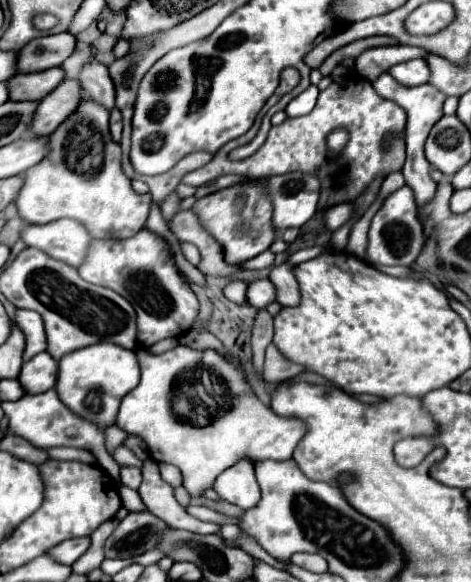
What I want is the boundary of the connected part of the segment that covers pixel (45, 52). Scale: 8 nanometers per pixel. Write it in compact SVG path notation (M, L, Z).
M58 33L46 35L30 41L18 57L18 71L34 73L50 67L58 67L68 59L74 51L76 35L72 33Z

